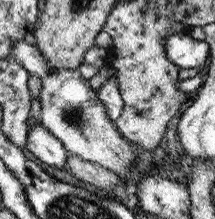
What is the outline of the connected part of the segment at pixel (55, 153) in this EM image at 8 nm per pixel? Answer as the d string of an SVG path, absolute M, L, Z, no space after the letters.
M41 123L32 124L27 131L25 147L37 160L47 166L64 168L68 152L60 140Z

